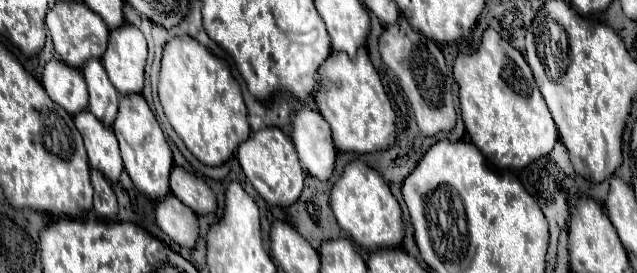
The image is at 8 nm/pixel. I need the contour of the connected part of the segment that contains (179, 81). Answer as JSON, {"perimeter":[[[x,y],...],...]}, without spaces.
{"perimeter":[[[190,36],[172,38],[166,44],[158,94],[168,122],[184,140],[186,148],[206,166],[224,164],[250,136],[242,92],[228,64],[212,56]]]}

